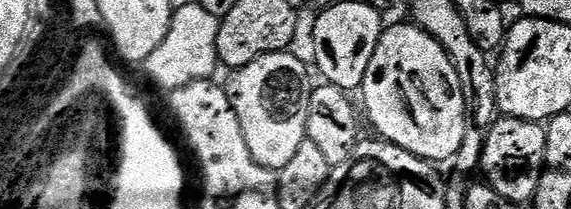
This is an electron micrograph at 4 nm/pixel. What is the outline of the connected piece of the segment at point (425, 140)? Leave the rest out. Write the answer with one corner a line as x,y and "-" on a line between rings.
407,23
385,27
380,36
378,50
374,50
374,58
370,58
370,67
366,69
362,85
364,108
373,126
380,131
377,133
388,143
397,144
429,162
451,161
458,154
458,146
462,146
462,138
466,134
468,107
464,101
464,83
439,40
415,23

